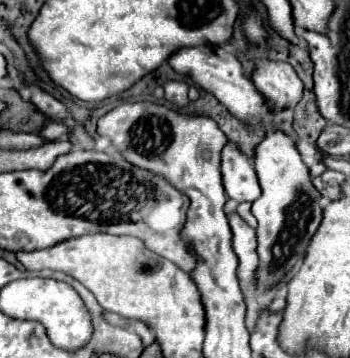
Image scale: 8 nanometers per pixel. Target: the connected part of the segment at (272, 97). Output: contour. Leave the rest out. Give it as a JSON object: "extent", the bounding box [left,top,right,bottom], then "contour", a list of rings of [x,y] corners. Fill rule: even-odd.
{"extent":[253,61,303,111],"contour":[[[269,61],[265,65],[257,65],[253,71],[253,83],[265,97],[271,111],[293,111],[303,95],[303,83],[289,63]]]}

